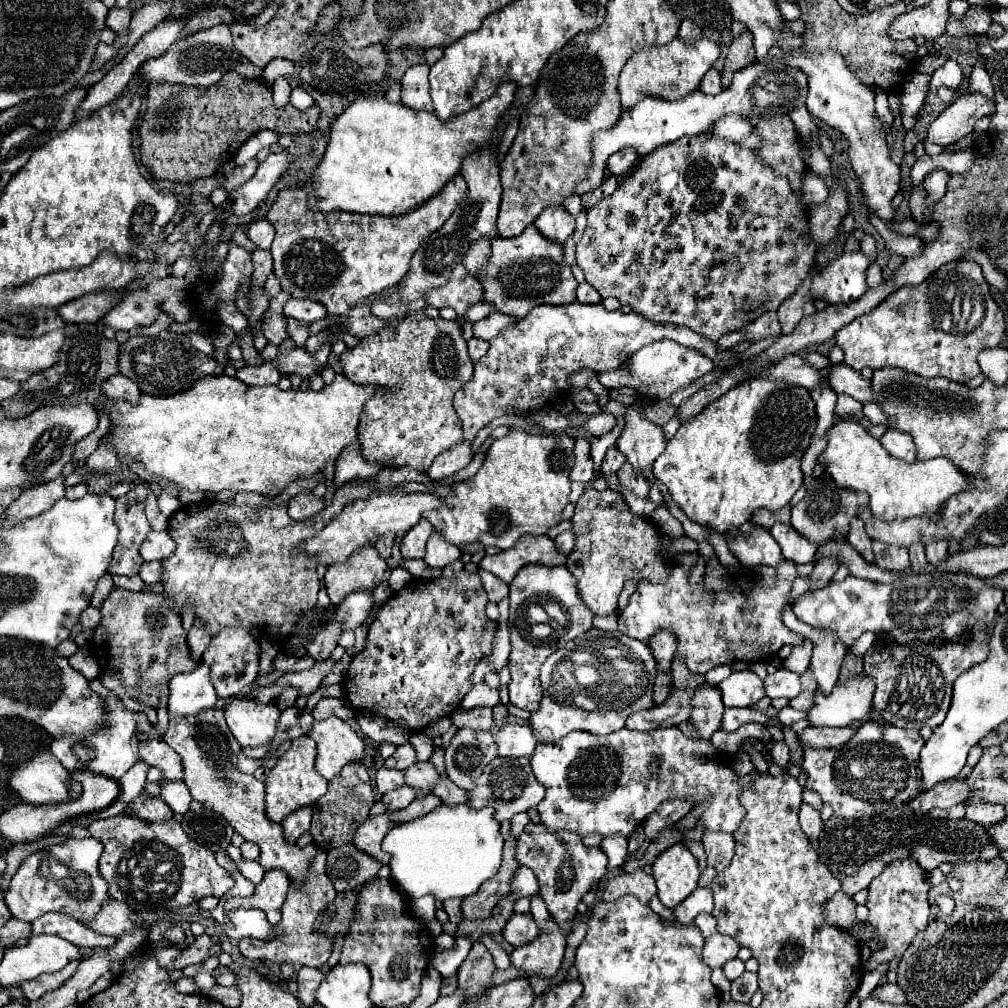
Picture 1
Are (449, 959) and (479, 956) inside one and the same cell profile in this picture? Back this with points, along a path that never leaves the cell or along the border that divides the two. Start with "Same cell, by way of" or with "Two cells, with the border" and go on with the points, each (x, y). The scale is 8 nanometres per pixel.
Two cells, with the border (457, 975), (458, 968), (460, 968), (462, 962), (466, 960), (468, 954), (470, 953), (470, 950), (472, 949), (473, 941)

